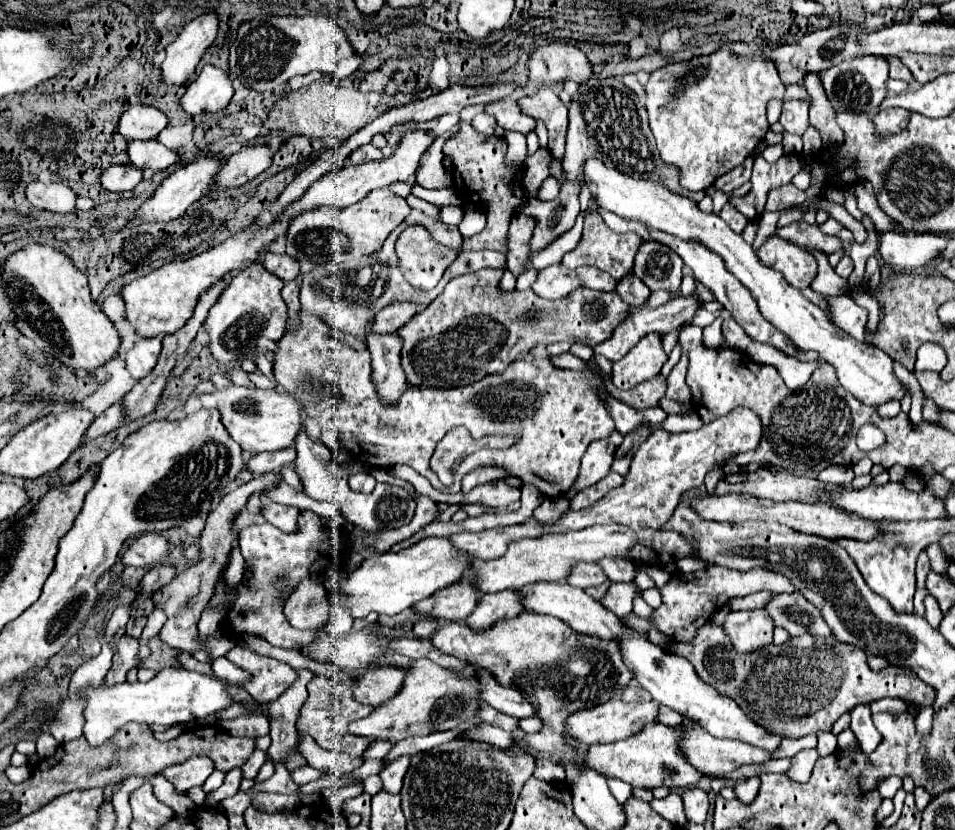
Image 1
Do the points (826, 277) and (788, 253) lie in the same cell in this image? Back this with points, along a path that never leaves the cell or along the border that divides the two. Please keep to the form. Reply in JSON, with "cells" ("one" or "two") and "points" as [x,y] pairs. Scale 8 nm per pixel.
{"cells":"two","points":[[808,249],[808,251],[811,254],[813,254],[813,256],[818,261],[817,276],[814,278],[813,282],[809,287]]}

